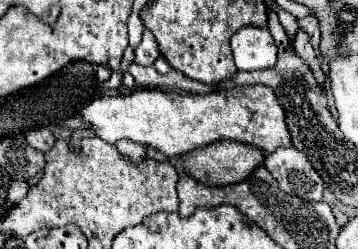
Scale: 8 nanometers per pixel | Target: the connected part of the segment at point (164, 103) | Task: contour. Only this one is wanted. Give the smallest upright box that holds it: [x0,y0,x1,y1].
[81,85,293,159]

